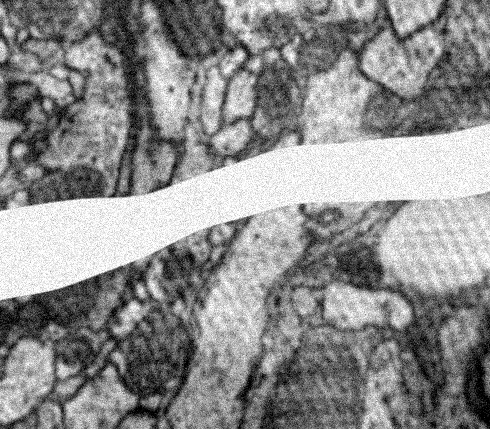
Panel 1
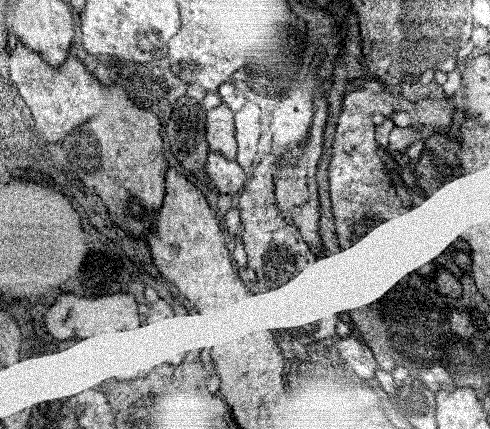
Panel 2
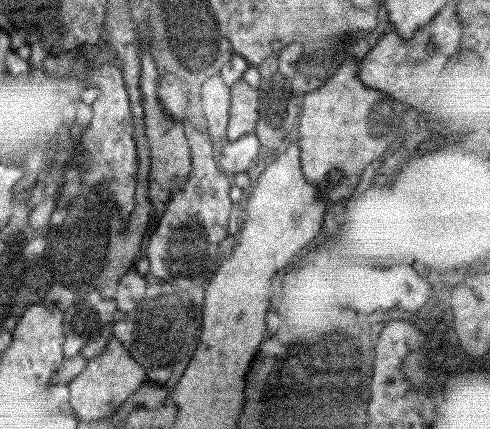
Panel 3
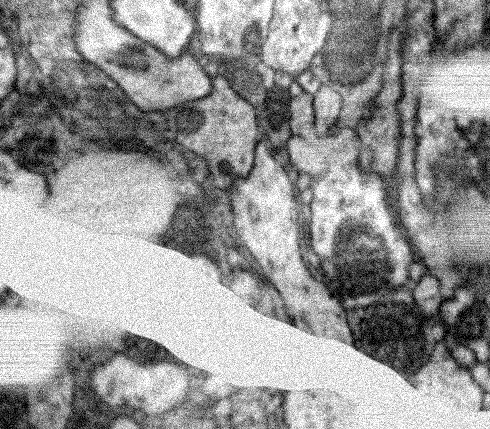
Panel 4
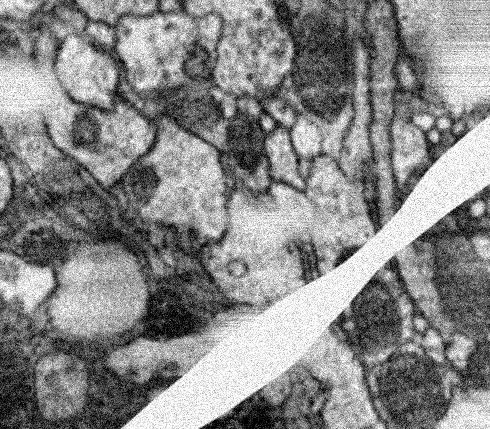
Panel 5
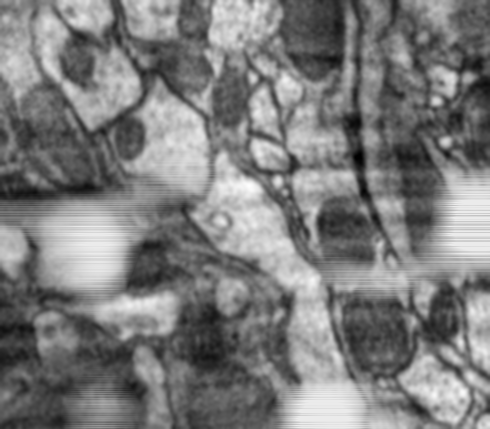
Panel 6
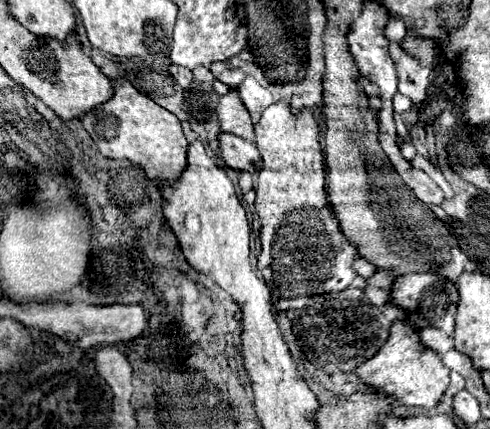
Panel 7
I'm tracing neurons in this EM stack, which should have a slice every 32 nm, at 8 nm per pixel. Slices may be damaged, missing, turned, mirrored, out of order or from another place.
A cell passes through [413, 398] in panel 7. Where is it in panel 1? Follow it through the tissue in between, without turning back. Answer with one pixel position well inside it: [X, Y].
[92, 416]

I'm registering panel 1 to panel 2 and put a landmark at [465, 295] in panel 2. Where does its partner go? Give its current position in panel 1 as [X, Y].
[15, 178]

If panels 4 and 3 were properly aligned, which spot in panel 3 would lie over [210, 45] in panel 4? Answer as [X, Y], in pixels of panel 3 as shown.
[365, 18]

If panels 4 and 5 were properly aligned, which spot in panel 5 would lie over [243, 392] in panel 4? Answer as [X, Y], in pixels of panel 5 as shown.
[288, 399]

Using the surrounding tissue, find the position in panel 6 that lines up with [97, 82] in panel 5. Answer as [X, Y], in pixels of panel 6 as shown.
[95, 19]

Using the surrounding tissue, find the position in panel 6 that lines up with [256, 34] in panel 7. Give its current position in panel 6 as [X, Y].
[290, 19]

